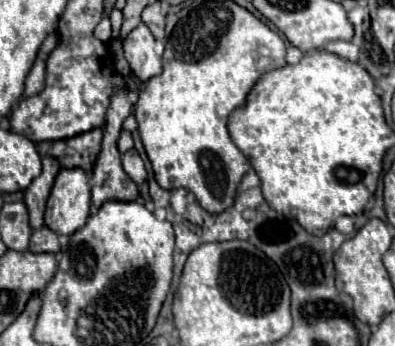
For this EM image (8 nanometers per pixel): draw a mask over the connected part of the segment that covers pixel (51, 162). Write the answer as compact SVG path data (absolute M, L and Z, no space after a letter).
M42 158L42 172L32 180L32 184L24 192L24 204L30 214L30 228L40 230L44 226L44 208L50 196L50 188L60 170L56 158Z

